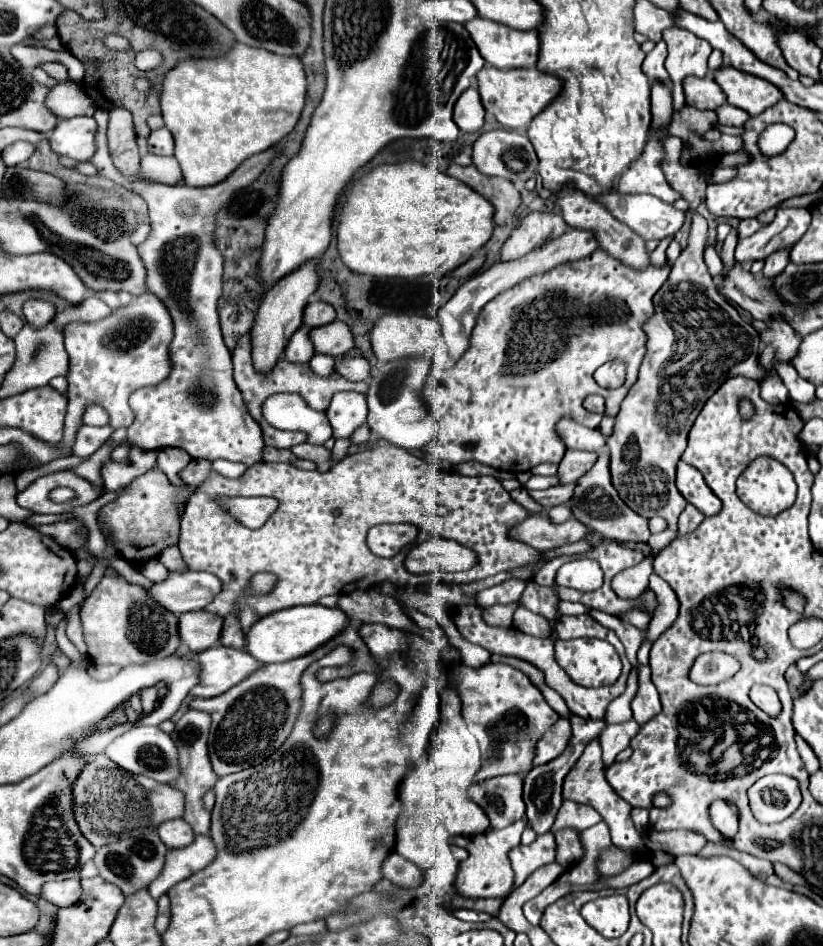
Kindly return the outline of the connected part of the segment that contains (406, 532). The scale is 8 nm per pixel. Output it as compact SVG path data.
M377 525L369 529L369 549L375 555L397 555L399 549L415 541L417 527L415 525Z

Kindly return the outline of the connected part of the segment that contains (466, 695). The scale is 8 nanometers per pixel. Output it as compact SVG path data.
M487 663L479 669L457 665L455 677L463 701L465 723L477 737L481 749L481 767L471 781L485 781L509 773L529 773L533 769L537 741L559 719L539 689L525 673L505 663Z

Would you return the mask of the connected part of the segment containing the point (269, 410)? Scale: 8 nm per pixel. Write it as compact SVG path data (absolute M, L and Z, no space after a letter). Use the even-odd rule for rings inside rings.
M279 393L263 403L263 417L273 427L307 433L307 443L323 445L331 437L325 413L311 409L297 394Z

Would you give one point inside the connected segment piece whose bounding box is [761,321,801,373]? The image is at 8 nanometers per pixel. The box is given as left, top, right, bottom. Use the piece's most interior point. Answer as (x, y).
(779, 340)

